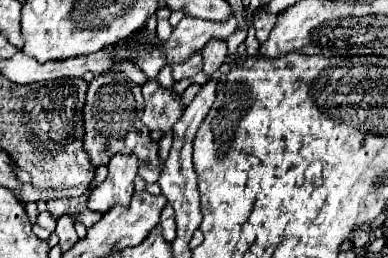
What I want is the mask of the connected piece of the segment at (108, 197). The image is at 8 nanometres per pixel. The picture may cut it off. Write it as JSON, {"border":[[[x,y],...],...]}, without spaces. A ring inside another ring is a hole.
{"border":[[[116,154],[108,164],[108,178],[90,192],[88,208],[92,212],[106,214],[112,206],[128,206],[134,194],[134,178],[136,178],[138,160],[136,156]]]}

